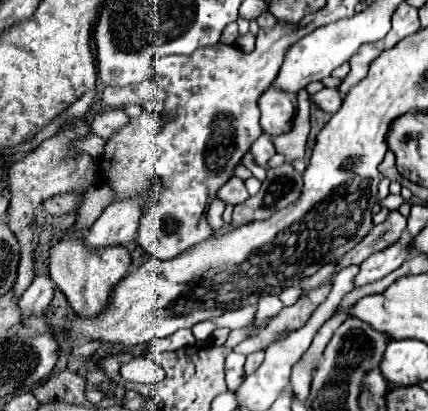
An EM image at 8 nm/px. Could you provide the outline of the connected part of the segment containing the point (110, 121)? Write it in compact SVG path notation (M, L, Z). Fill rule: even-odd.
M110 109L110 111L104 111L102 115L98 113L94 119L92 119L92 131L96 135L100 135L102 139L107 140L112 133L122 129L124 123L128 123L130 117L122 111L122 109Z

